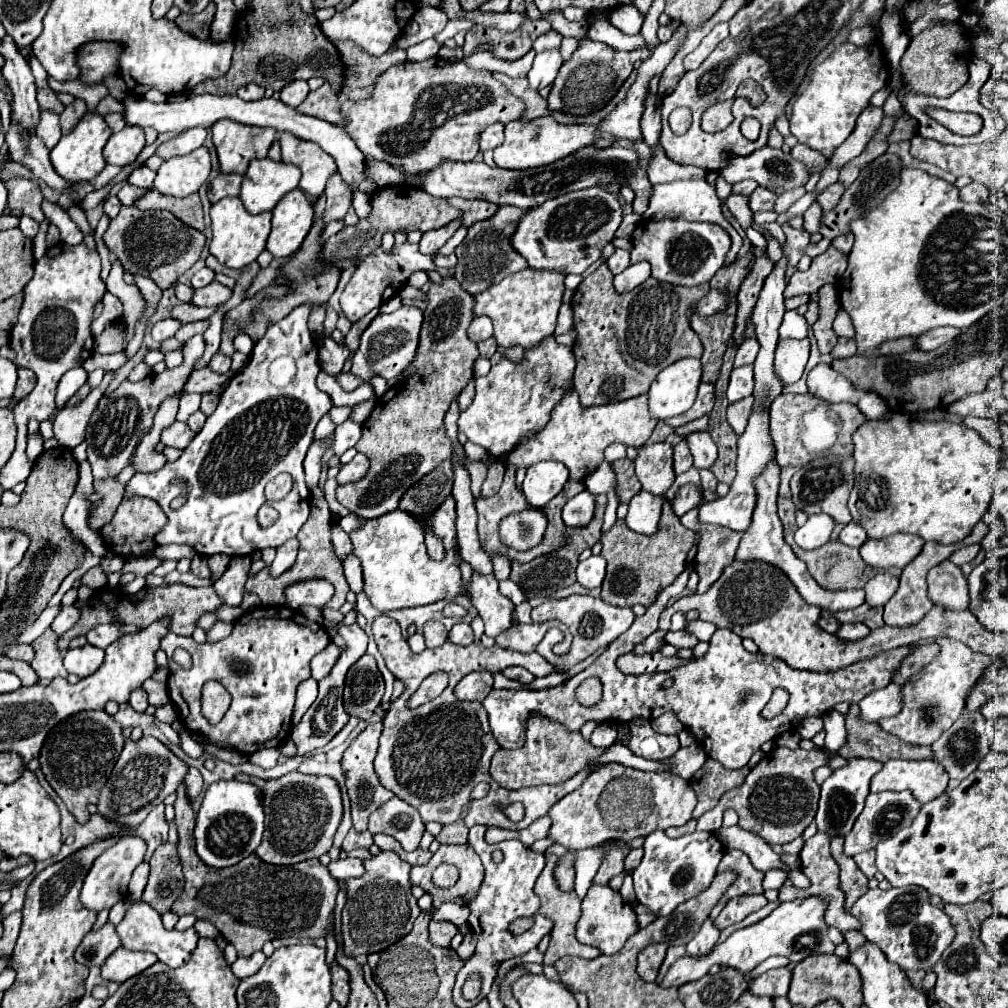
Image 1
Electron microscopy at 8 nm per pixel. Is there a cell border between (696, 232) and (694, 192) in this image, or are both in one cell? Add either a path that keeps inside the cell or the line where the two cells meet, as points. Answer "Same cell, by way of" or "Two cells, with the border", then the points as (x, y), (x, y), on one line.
Two cells, with the border (642, 218), (656, 220), (660, 220), (660, 218), (681, 218), (692, 222), (711, 222), (722, 225), (732, 237), (731, 250), (726, 256), (726, 264)

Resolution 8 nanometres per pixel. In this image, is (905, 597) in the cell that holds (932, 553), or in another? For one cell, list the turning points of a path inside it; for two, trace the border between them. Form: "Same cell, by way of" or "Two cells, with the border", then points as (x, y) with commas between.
Same cell, by way of (910, 574)

